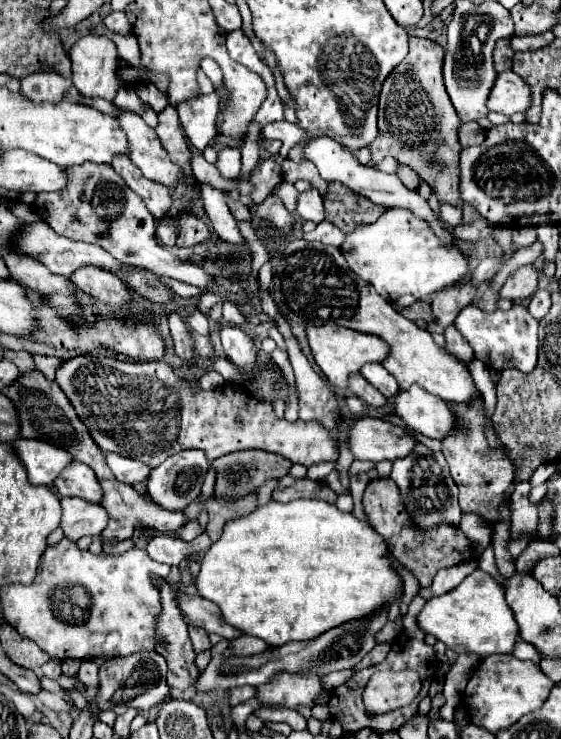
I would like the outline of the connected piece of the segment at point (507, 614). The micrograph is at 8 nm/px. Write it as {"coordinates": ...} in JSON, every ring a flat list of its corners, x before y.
{"coordinates":[[474,569,454,591,428,599,418,615,418,625,450,649,466,651,466,655,476,655,478,659,494,653,512,653,520,633,514,613,504,599,504,585,482,569]]}

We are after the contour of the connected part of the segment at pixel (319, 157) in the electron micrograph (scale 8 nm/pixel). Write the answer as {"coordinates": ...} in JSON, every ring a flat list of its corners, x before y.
{"coordinates":[[318,139,318,141,312,141,312,143,306,145,304,153,306,153,306,159,310,159,310,161,318,167,318,173,322,175,322,179,324,179,326,183,332,183,332,181,342,183,342,185,346,185,352,193,362,195,362,197,370,199,372,203,378,203,378,205,386,205,386,207,406,207,406,209,410,209,412,213,418,213,422,219,430,221,430,225,438,231,438,235,440,235,444,241,450,241,450,243,452,243,452,237,442,229,442,223,436,221,430,205,428,205,416,191,406,189,406,187,398,181,396,175,380,173,380,171,376,171,374,167,364,167,364,165,360,165,358,159,356,159,348,149,344,149,342,145,338,145,338,143,334,143,334,141,320,141,320,139]]}

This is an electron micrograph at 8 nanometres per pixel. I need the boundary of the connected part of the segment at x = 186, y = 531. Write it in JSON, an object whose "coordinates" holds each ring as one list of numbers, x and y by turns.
{"coordinates":[[188,523,188,525,184,525,182,529,178,529,176,531,178,533,178,537,180,539,184,539,184,541,192,541,192,539,196,539,200,533,202,533,202,529,200,529,200,525,198,523]]}

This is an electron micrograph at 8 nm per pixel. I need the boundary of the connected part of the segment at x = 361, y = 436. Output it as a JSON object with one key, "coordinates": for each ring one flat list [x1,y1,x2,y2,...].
{"coordinates":[[362,417,350,427,348,445,356,459,362,461,396,461,408,457,416,447,416,437,404,427,396,427,384,419]]}

